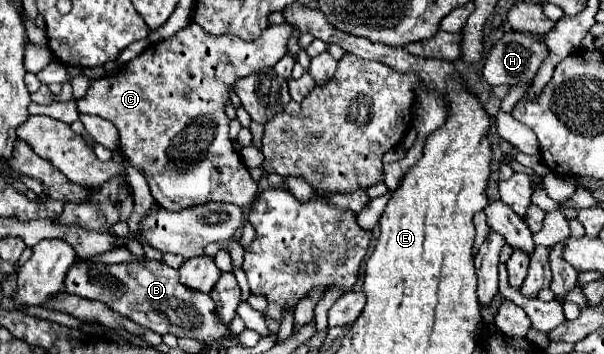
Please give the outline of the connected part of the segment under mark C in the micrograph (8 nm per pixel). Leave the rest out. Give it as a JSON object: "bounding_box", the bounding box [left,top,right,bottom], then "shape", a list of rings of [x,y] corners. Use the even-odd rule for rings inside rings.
{"bounding_box":[76,23,292,211],"shape":[[[188,23],[172,37],[150,43],[144,53],[140,53],[116,73],[90,81],[86,95],[76,101],[76,109],[78,113],[98,115],[116,125],[120,135],[120,155],[132,161],[134,167],[146,177],[152,197],[162,209],[180,211],[182,207],[192,207],[208,201],[224,201],[246,207],[256,197],[258,183],[250,177],[228,137],[230,121],[224,113],[226,103],[230,101],[228,93],[238,79],[258,73],[260,69],[274,67],[274,63],[286,55],[290,33],[292,25],[288,23],[270,25],[266,33],[256,41],[242,41],[236,35],[212,37],[204,33],[196,23]]]}

